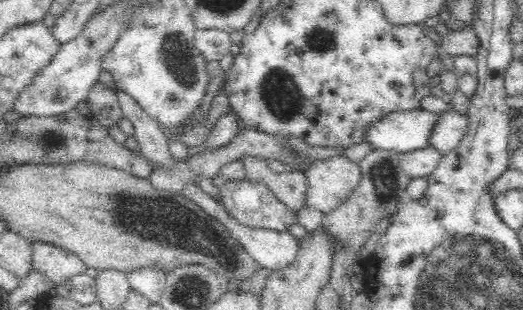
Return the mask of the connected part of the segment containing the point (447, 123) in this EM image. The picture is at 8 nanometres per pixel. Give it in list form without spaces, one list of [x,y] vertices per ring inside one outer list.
[[[443,112],[439,125],[436,126],[435,133],[432,134],[430,145],[434,145],[444,154],[452,148],[456,148],[461,140],[470,130],[470,115],[468,112],[460,114],[458,112]]]

